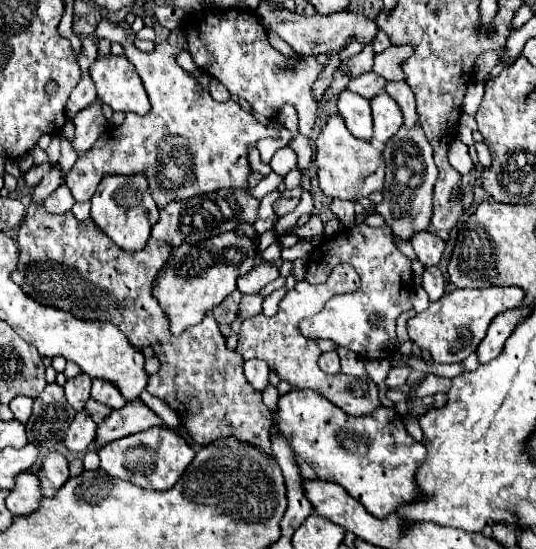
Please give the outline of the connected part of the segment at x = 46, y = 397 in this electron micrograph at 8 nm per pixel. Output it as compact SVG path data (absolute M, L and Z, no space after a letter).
M58 382L46 384L46 388L34 400L32 416L26 422L30 442L40 448L52 448L54 444L60 444L68 426L72 424L72 418L74 410L66 404L64 388Z

